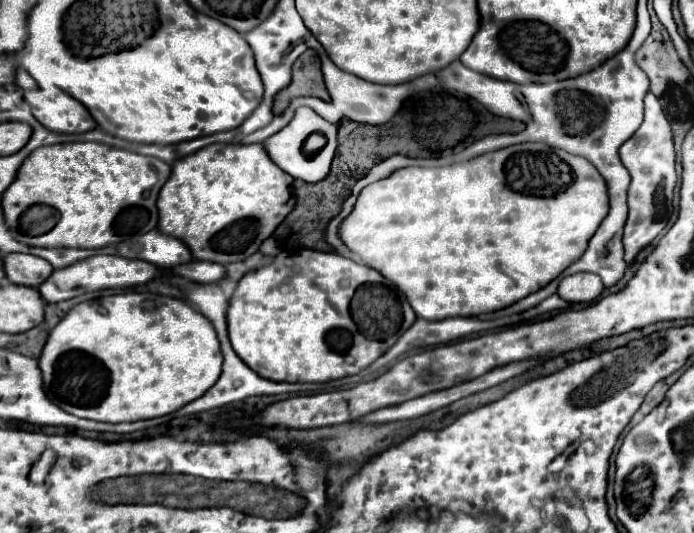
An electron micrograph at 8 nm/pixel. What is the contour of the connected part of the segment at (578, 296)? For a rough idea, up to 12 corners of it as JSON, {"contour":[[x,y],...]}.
{"contour":[[582,272],[566,276],[560,298],[592,302],[604,290],[600,276]]}

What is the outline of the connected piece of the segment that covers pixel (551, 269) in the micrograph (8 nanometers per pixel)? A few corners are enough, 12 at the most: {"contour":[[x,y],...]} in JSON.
{"contour":[[542,142],[400,168],[340,226],[416,316],[550,284],[608,212]]}

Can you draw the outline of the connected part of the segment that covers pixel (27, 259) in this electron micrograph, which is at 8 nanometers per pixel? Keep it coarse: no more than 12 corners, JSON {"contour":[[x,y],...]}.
{"contour":[[6,254],[14,284],[38,288],[54,272],[34,254]]}

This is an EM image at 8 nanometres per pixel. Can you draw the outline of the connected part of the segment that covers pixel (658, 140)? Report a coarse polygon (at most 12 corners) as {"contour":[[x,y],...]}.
{"contour":[[646,94],[620,148],[630,172],[624,260],[666,228],[676,186],[672,128]]}

